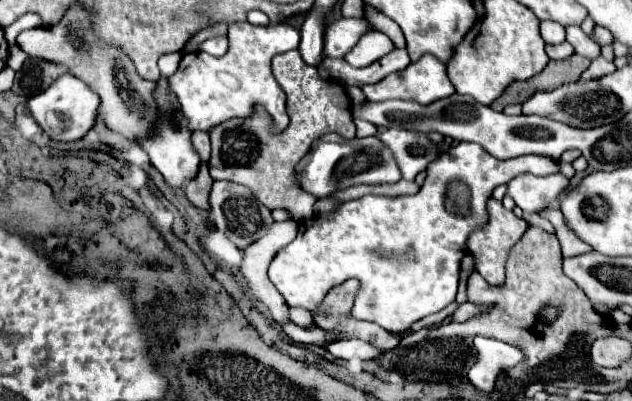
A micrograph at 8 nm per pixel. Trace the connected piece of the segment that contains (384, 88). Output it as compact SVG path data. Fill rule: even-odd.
M424 54L418 62L412 62L404 70L394 72L390 76L386 76L384 80L376 82L376 84L364 84L362 92L372 102L382 102L382 100L390 100L390 98L402 98L402 100L416 100L418 104L432 104L432 102L436 102L440 98L452 96L456 90L454 90L450 78L446 74L446 64L440 62L432 54Z

